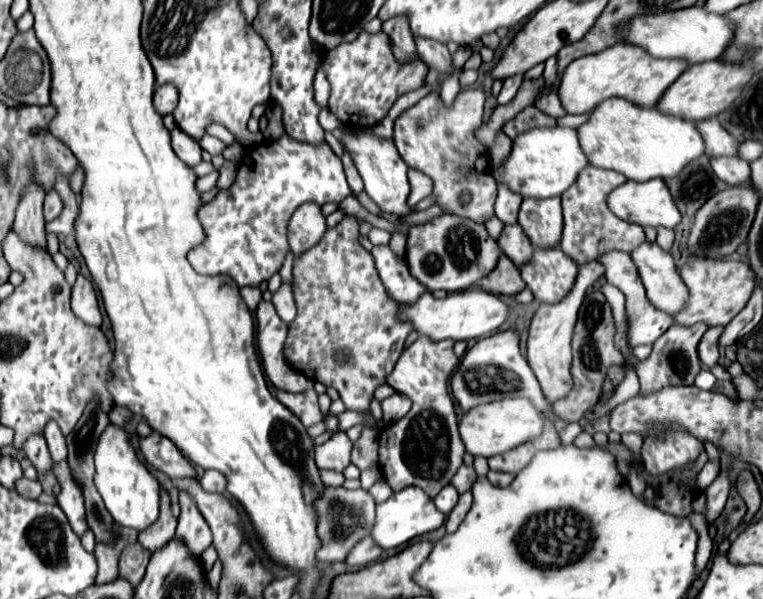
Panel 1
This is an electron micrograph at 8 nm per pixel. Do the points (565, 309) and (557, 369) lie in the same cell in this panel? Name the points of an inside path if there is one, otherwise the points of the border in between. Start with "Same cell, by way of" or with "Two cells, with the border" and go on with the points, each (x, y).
Same cell, by way of (559, 341)

